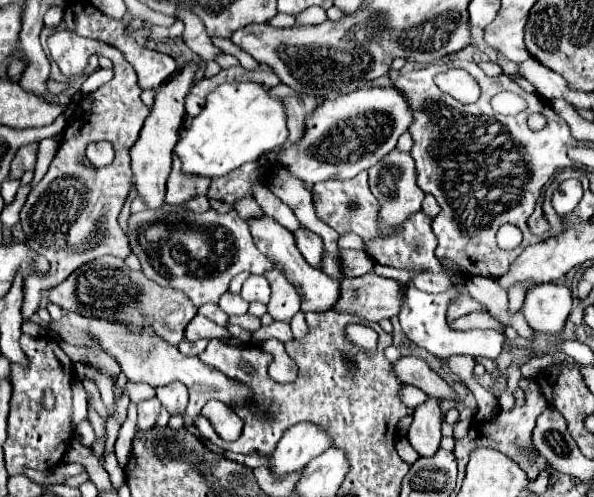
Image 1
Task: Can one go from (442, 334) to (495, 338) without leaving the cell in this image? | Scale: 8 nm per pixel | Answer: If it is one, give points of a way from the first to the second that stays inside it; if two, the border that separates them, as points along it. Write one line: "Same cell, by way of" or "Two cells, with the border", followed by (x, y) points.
Same cell, by way of (469, 342)

